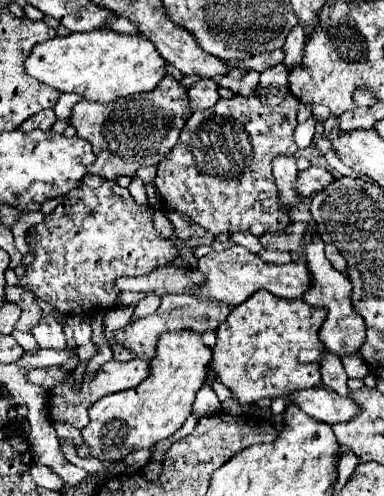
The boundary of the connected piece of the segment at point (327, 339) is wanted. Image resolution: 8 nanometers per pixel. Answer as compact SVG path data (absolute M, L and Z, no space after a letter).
M318 235L308 237L308 241L304 243L304 259L308 263L308 271L312 275L312 287L302 295L302 299L310 305L316 307L324 307L328 311L326 321L320 327L320 341L338 357L346 355L346 353L354 353L360 349L360 345L364 343L366 337L366 327L364 327L364 319L360 319L360 315L356 315L356 311L352 309L350 303L350 291L352 285L348 281L346 275L338 273L336 269L330 267L330 261L324 257L324 241Z

